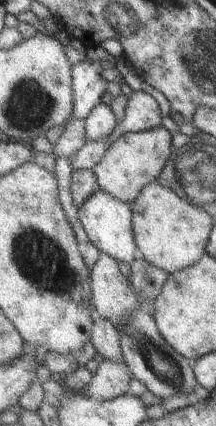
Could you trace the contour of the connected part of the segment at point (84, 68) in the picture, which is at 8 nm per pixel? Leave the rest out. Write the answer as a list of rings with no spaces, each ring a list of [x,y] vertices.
[[[83,58],[71,67],[71,118],[84,119],[89,111],[102,103],[100,97],[106,91],[106,80],[102,78],[100,64],[96,60]]]

